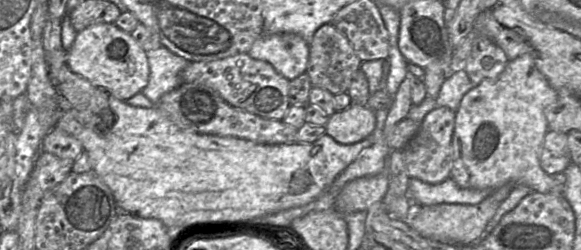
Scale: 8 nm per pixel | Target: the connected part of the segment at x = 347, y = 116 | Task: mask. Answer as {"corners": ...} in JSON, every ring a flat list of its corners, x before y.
{"corners":[[351,104,347,109,335,112,325,125,325,134,339,144,354,144,369,137,375,130,377,116,366,106]]}

